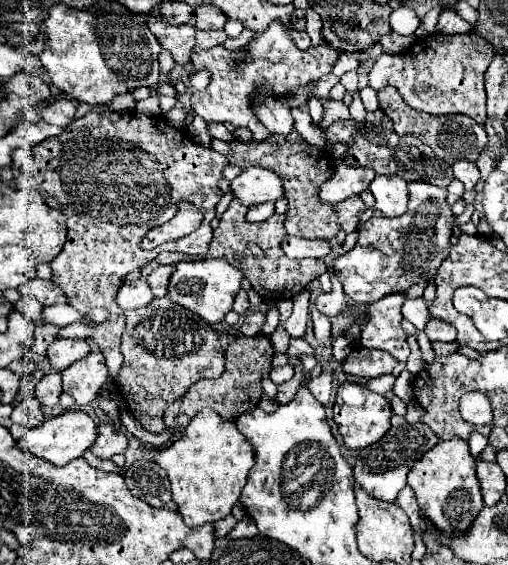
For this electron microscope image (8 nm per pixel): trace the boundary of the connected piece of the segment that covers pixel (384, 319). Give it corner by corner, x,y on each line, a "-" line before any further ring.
389,295
367,307
365,315
355,315
355,319
365,317
367,323
361,329
361,343
367,349
381,349
393,355
397,361
405,363
409,357
407,335
401,329
401,305
403,295

